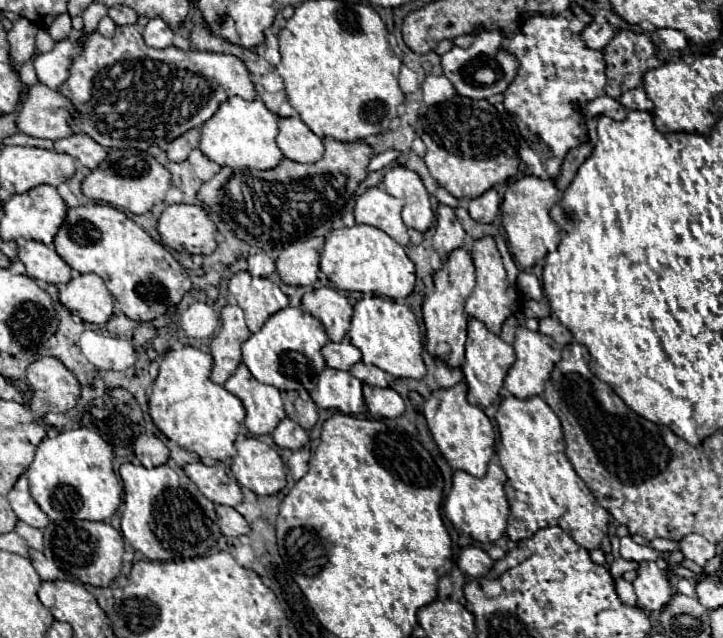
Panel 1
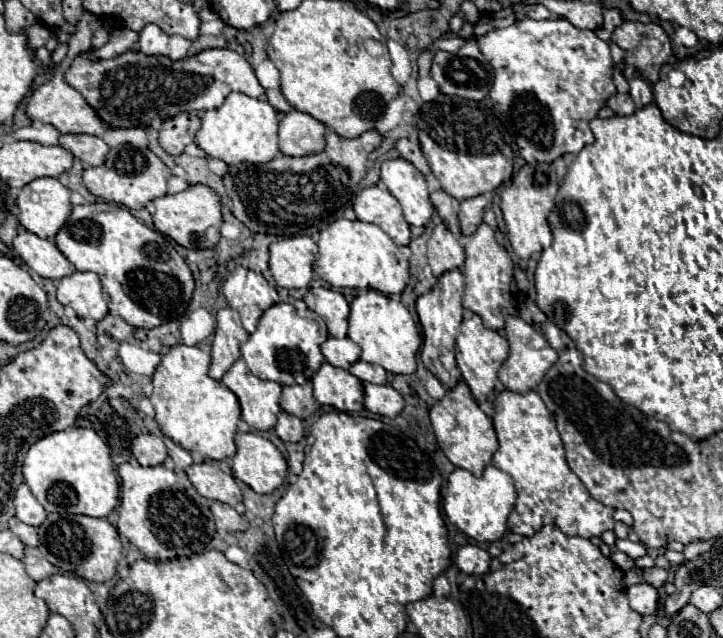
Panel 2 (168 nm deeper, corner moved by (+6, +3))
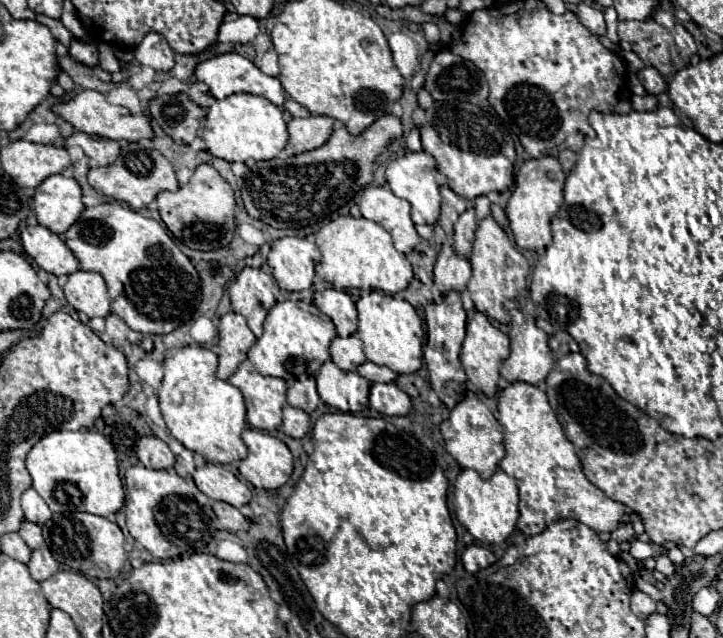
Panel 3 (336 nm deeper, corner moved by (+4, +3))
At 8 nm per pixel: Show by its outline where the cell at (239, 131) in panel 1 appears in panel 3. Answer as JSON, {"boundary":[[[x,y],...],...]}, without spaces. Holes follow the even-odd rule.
{"boundary":[[[235,93],[227,99],[219,99],[209,107],[201,137],[207,151],[225,161],[267,161],[275,159],[287,145],[287,125],[283,121],[283,109],[267,101],[265,97]]]}

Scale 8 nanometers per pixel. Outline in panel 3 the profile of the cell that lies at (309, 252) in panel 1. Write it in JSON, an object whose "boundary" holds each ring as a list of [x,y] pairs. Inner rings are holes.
{"boundary":[[[281,237],[271,243],[267,263],[283,291],[309,289],[315,277],[315,263],[321,251],[315,243],[301,237]]]}

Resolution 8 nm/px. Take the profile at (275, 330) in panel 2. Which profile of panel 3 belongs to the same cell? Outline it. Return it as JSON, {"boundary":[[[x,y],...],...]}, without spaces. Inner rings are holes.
{"boundary":[[[281,301],[269,311],[265,319],[265,331],[247,355],[261,375],[281,377],[291,385],[293,381],[311,377],[329,359],[329,345],[335,337],[335,325],[329,317],[323,313],[305,311],[295,301]]]}

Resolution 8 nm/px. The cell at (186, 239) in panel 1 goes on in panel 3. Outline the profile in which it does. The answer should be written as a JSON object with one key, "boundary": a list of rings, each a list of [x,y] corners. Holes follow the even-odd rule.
{"boundary":[[[205,163],[195,169],[189,183],[181,185],[177,193],[171,193],[171,191],[159,193],[157,209],[167,229],[189,249],[213,251],[213,249],[229,245],[237,233],[235,191],[211,165],[205,165]]]}

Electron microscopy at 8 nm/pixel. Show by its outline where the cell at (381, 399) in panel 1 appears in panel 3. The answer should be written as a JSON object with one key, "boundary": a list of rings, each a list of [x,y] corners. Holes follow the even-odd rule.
{"boundary":[[[373,383],[369,405],[381,415],[407,415],[411,411],[409,395],[395,383]]]}

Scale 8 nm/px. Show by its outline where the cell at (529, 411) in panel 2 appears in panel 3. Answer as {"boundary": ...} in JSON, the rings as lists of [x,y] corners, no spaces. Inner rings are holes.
{"boundary":[[[515,381],[509,387],[505,387],[499,393],[499,403],[497,403],[497,417],[499,423],[505,429],[505,457],[499,463],[499,467],[517,479],[517,487],[519,487],[519,521],[517,521],[517,529],[523,531],[525,535],[537,535],[541,533],[547,525],[551,525],[557,519],[575,519],[579,523],[585,523],[587,527],[591,527],[593,531],[601,533],[601,531],[613,531],[621,517],[625,515],[625,505],[619,501],[609,499],[601,489],[597,489],[583,473],[581,469],[581,461],[575,453],[573,443],[565,437],[563,427],[559,425],[545,391],[541,391],[535,385],[523,383],[523,381]]]}

